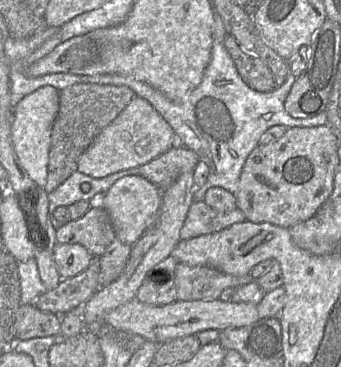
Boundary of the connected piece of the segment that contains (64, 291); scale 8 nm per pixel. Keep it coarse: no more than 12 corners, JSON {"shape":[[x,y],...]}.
{"shape":[[99,262],[61,279],[32,304],[64,314],[82,307],[100,288]]}

